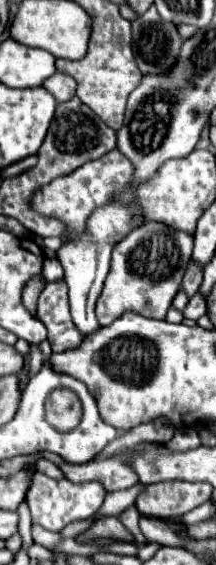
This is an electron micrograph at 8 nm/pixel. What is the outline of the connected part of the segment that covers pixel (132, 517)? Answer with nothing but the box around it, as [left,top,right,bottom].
[119,507,146,544]

